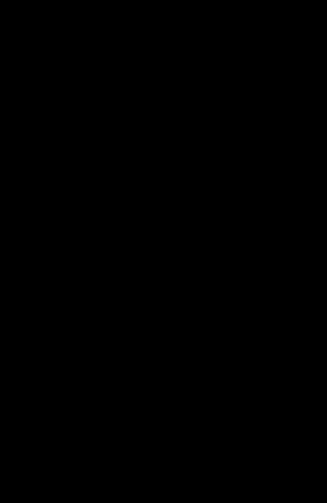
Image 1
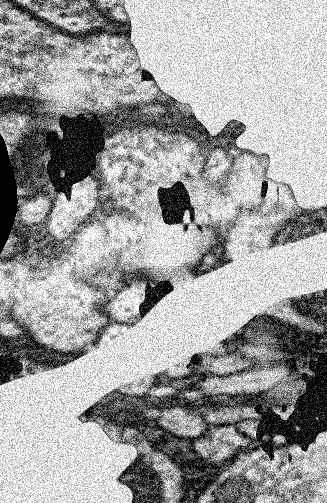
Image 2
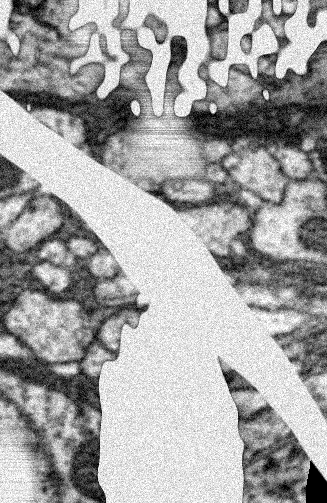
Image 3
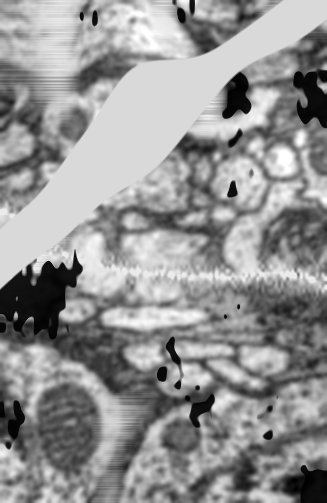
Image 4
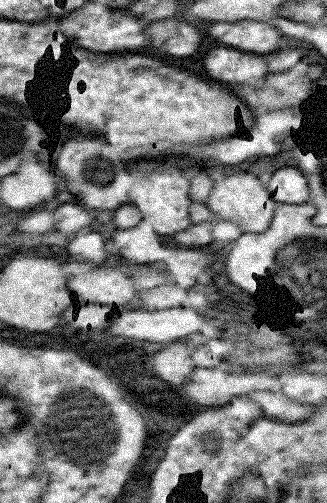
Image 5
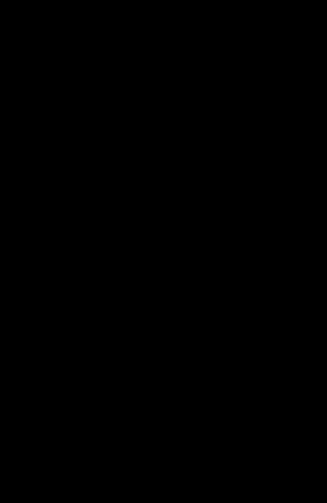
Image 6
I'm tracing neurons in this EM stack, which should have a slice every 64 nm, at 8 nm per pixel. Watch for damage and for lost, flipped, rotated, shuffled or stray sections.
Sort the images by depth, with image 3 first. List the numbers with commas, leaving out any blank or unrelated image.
3, 2, 4, 5

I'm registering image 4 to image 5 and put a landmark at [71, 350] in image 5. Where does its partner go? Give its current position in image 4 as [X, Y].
[53, 343]

